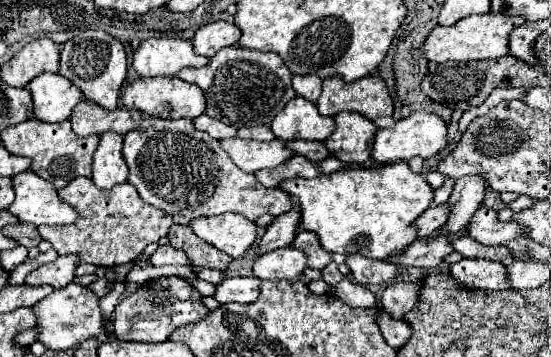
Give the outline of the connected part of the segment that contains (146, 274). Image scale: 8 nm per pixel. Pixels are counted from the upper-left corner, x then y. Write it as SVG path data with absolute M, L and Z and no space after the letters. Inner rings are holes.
M134 265L132 271L126 275L126 279L130 283L136 285L144 285L150 281L158 281L162 277L170 277L170 275L180 275L180 277L196 277L192 273L190 267L152 267L152 265Z

